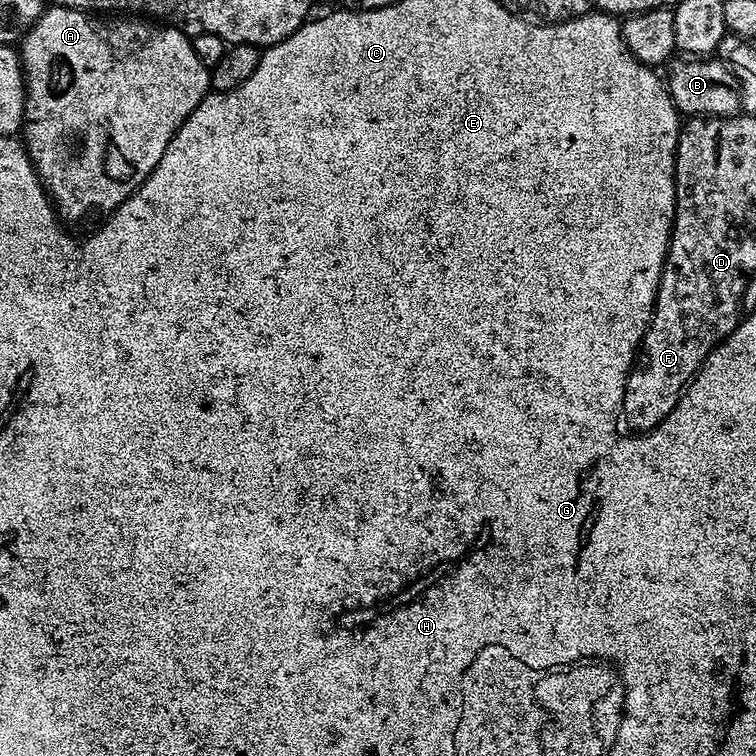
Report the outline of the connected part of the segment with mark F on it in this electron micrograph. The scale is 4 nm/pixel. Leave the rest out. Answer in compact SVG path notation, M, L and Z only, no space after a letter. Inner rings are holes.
M660 280L652 319L644 329L642 355L624 382L623 417L640 420L639 431L644 434L658 427L672 413L684 389L719 344L716 340L680 340L680 308L672 308L672 280Z

